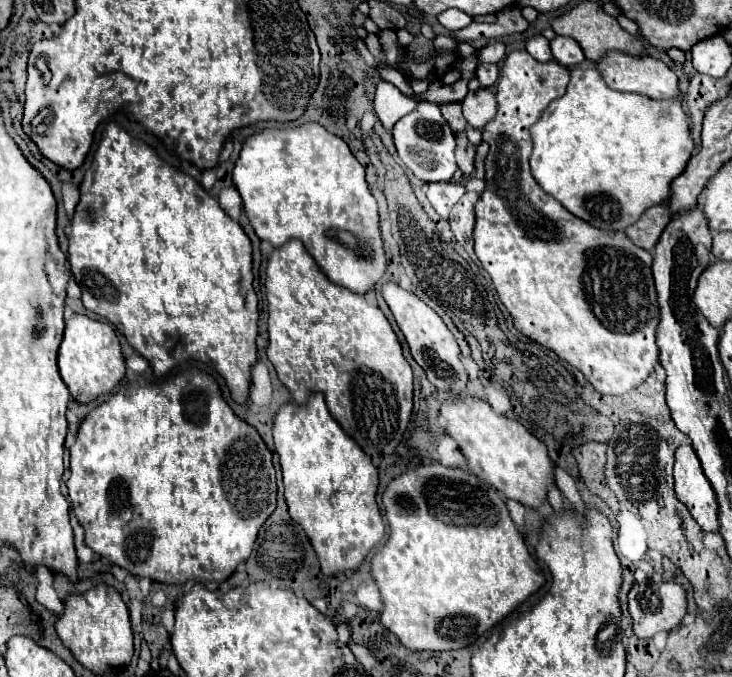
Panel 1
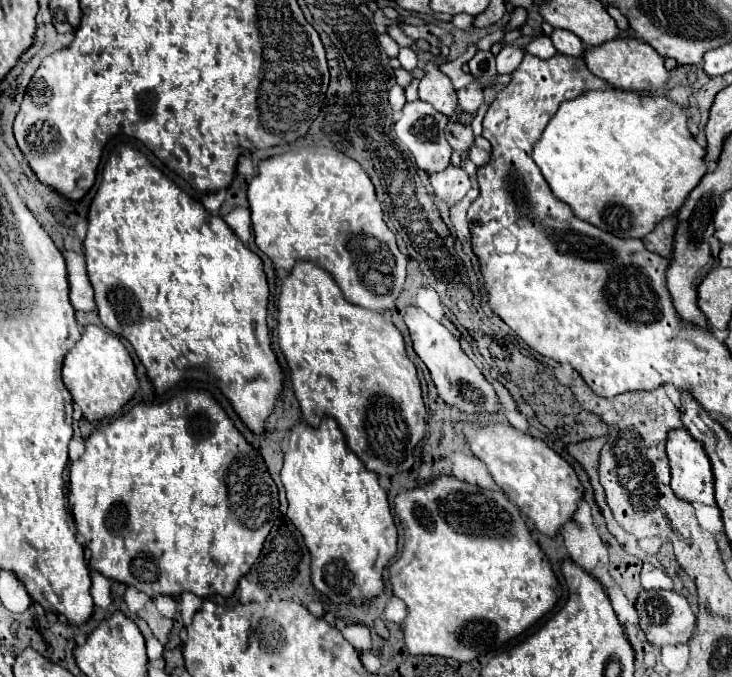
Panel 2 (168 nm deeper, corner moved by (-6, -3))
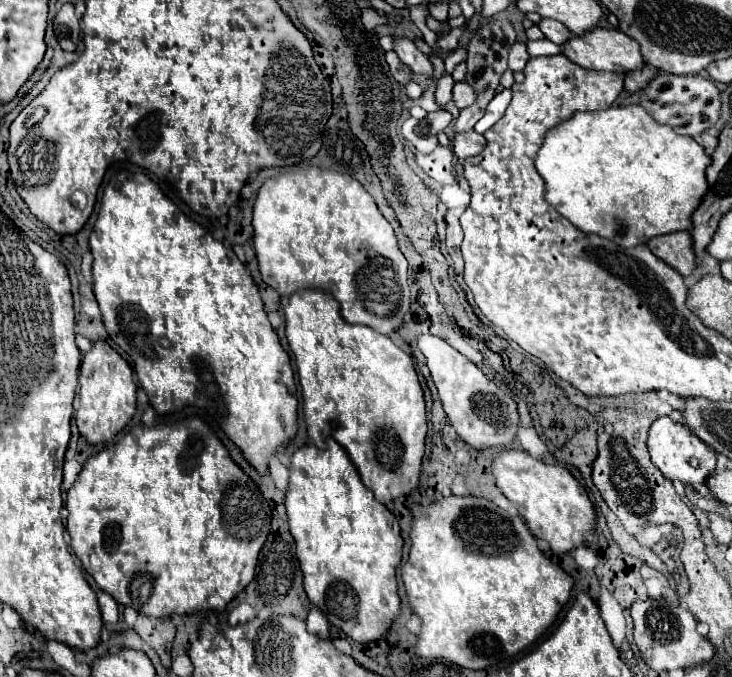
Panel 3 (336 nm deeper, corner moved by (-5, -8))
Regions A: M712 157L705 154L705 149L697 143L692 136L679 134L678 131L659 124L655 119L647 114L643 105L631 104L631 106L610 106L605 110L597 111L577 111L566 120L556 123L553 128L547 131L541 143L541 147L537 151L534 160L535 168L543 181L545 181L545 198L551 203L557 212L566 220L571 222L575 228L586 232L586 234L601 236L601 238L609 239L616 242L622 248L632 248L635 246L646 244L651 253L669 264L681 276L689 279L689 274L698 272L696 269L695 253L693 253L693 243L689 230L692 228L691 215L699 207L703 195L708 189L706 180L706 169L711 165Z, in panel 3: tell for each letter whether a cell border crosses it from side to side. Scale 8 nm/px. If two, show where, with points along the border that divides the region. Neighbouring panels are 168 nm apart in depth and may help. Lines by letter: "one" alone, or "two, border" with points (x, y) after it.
A: two, border (688, 231), (679, 230), (654, 235), (645, 243)

